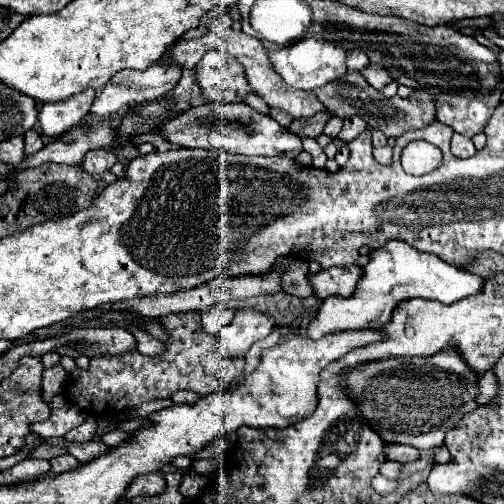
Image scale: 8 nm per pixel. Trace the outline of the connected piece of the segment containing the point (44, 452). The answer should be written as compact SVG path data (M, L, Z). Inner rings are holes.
M41 444L41 446L37 446L37 448L33 448L33 450L29 452L29 458L45 458L45 460L49 460L49 458L59 456L59 454L63 454L63 452L65 452L63 448L55 448L55 446L45 446L45 444Z

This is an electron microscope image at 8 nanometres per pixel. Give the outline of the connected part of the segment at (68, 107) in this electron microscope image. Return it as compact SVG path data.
M79 92L59 104L43 104L39 112L39 124L41 134L47 138L59 138L61 134L69 132L73 126L77 126L87 114L95 100L97 92Z

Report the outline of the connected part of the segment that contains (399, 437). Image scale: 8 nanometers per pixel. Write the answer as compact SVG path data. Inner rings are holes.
M455 344L433 356L387 358L345 368L339 380L367 424L389 444L409 444L419 450L437 448L447 430L457 428L463 416L479 408L479 374L467 366Z

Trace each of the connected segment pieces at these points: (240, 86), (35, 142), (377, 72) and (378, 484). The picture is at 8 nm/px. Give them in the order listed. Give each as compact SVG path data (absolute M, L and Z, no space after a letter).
M209 50L201 58L197 64L197 80L207 102L245 102L245 96L253 94L245 80L243 66L223 50Z
M29 130L25 132L25 156L31 156L43 148L43 138L39 132Z
M365 68L363 76L367 78L367 82L371 82L371 86L378 91L383 90L387 82L391 82L391 78L387 78L387 74L381 68Z
M375 476L375 480L371 482L373 484L373 488L375 488L375 492L379 492L379 494L385 494L385 492L393 492L393 490L397 490L397 486L399 486L399 482L397 480L389 480L389 478L385 478L385 476Z

